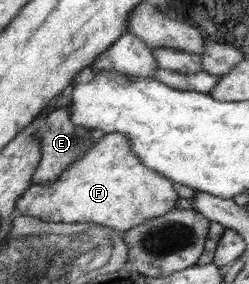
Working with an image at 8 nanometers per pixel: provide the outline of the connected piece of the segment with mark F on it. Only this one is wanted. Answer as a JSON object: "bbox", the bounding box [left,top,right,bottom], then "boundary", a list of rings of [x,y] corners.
{"bbox":[17,133,178,232],"boundary":[[[120,133],[104,136],[84,156],[80,156],[62,176],[48,184],[32,184],[18,198],[17,208],[24,216],[46,222],[62,224],[88,222],[126,232],[146,220],[164,216],[178,208],[177,184],[160,173],[146,167],[138,155],[130,149],[132,141]]]}

